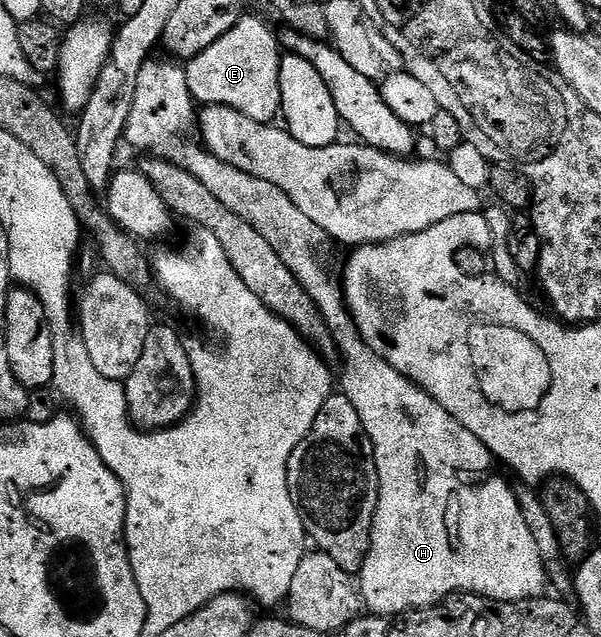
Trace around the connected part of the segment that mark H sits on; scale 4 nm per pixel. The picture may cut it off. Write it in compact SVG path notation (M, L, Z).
M150 61L143 65L141 76L135 89L135 105L131 105L131 117L127 117L124 142L126 144L130 143L133 147L138 147L141 153L152 153L154 156L168 159L175 166L178 166L179 169L186 170L192 177L198 178L203 183L204 188L212 196L217 197L228 209L231 209L232 213L237 213L239 217L243 217L243 220L247 221L271 245L272 249L275 249L275 253L279 255L280 260L287 265L302 287L309 292L311 299L315 301L320 313L322 313L323 319L330 327L339 348L340 358L342 360L345 358L345 368L342 369L341 375L339 371L339 391L340 394L347 397L347 401L351 401L351 405L355 405L355 413L359 413L359 421L363 421L363 429L367 433L367 437L371 437L373 456L377 462L377 476L379 477L379 501L377 502L375 517L373 518L373 532L369 542L369 552L359 576L359 590L364 606L372 614L392 617L394 615L403 615L406 611L432 607L434 603L440 603L442 599L448 599L462 593L481 595L485 599L494 599L504 603L514 603L520 599L536 599L544 596L546 594L545 582L547 583L547 576L543 561L539 557L539 545L535 541L535 537L531 537L531 529L527 529L527 521L523 521L523 513L519 509L516 490L512 486L509 488L493 472L493 467L495 468L493 455L485 448L484 443L479 441L479 437L475 437L475 433L471 433L463 425L459 425L459 421L455 421L455 417L451 417L451 413L447 413L447 409L443 409L443 405L436 403L426 391L421 390L420 387L413 384L407 377L399 374L389 362L383 357L379 357L379 353L375 353L365 344L365 339L356 324L353 323L353 314L345 304L345 288L342 283L343 271L339 263L337 267L337 255L333 252L335 244L329 235L323 233L323 229L319 229L319 225L315 225L315 221L311 221L311 217L306 217L297 208L295 201L291 201L291 197L287 197L287 193L283 193L283 189L279 189L279 185L271 185L271 181L263 181L259 177L251 177L247 173L235 169L235 165L227 165L223 161L219 161L219 157L212 155L194 136L194 140L189 136L189 130L192 127L194 130L195 127L195 100L191 89L187 85L184 66L177 61L168 62L156 63L156 61Z

